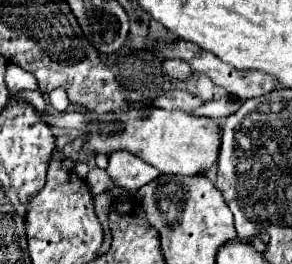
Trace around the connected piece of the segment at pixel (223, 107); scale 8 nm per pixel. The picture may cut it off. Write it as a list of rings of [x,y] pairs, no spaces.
[[[224,97],[224,99],[218,99],[218,101],[210,101],[210,103],[204,103],[202,107],[198,107],[192,115],[198,115],[198,117],[216,117],[216,119],[224,119],[232,113],[236,113],[240,109],[242,101],[236,99],[236,97]]]

